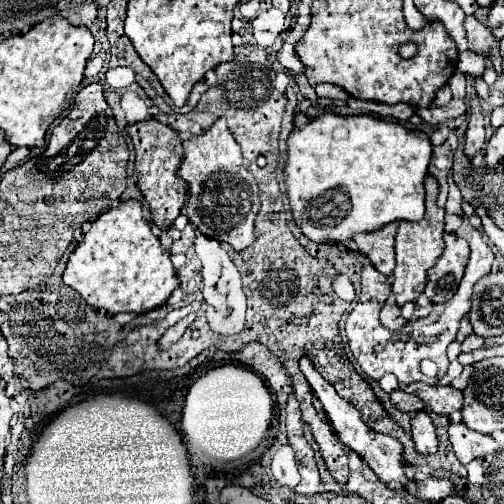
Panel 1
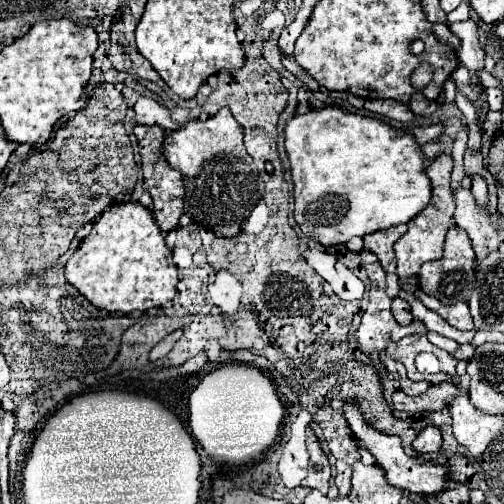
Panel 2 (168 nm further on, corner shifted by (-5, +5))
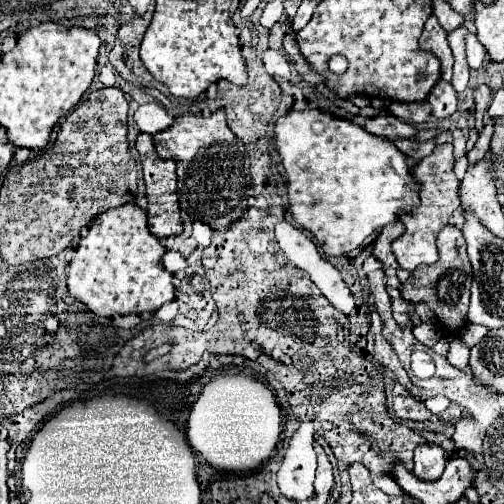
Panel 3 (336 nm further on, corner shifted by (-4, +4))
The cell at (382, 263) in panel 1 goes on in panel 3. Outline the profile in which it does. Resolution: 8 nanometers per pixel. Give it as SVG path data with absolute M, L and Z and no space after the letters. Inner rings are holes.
M395 223L395 225L391 225L391 227L385 227L379 235L377 235L377 239L375 239L375 243L373 243L373 255L383 263L383 271L385 271L385 277L387 277L387 285L389 287L401 287L401 281L397 279L397 275L395 275L395 271L397 271L397 261L395 261L395 257L393 257L393 253L391 253L391 243L397 239L397 237L401 237L403 235L403 231L405 231L405 225L403 223Z

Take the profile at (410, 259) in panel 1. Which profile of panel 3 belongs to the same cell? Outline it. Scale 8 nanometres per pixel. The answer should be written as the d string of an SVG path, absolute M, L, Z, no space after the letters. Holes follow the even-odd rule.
M447 143L437 145L429 157L421 159L413 167L413 175L417 175L417 181L421 183L421 205L415 213L401 219L405 233L393 243L393 255L401 269L413 271L417 265L431 265L437 261L437 233L449 223L449 217L459 207L459 179L453 173L453 165L453 145Z

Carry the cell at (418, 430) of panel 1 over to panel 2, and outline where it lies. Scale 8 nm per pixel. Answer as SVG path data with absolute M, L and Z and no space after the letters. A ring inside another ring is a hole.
M426 426L416 440L412 442L412 448L416 454L426 454L426 452L438 452L442 446L442 434L434 426Z

